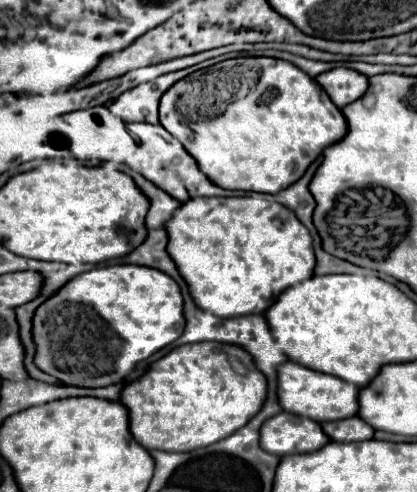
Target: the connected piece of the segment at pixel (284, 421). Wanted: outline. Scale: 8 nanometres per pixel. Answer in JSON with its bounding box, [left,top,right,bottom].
[260,412,330,454]

